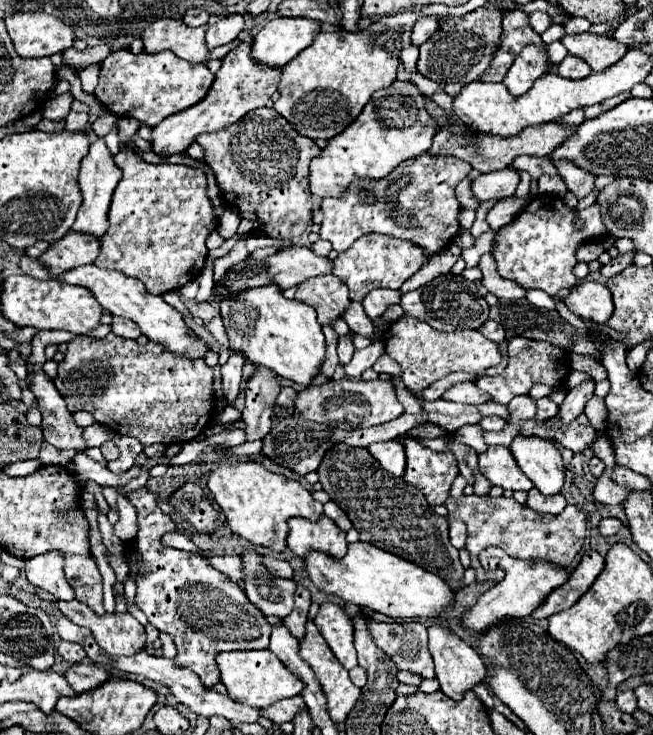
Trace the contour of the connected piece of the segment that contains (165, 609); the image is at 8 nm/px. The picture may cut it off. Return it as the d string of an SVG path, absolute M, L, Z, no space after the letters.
M146 487L128 495L128 501L138 511L138 535L132 547L140 553L142 567L136 573L136 603L158 631L166 631L178 655L174 663L182 669L194 671L206 689L220 681L216 657L222 651L238 649L268 649L270 623L254 607L246 593L224 573L216 571L206 557L164 547L160 537L166 531L176 531L174 521L156 505L156 495Z

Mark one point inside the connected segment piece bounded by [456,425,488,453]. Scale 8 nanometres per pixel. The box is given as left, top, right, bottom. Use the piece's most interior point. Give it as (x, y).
(472, 435)

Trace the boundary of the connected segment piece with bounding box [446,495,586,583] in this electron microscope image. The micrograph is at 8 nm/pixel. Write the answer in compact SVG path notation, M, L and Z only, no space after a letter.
M462 495L460 499L446 501L448 517L460 519L468 527L468 541L466 549L472 557L472 567L476 569L476 581L502 581L504 569L484 569L480 565L480 551L486 547L500 547L510 557L520 559L546 559L556 565L570 565L576 553L582 549L586 537L586 517L576 505L566 505L558 515L534 513L528 505L520 505L514 499L506 497L488 497L488 495Z

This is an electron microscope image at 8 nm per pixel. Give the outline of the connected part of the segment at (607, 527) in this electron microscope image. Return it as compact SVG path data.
M606 517L606 519L602 519L600 521L600 533L604 535L604 537L612 537L612 535L616 535L620 529L622 529L624 525L622 525L622 521L620 519L616 519L616 517Z

